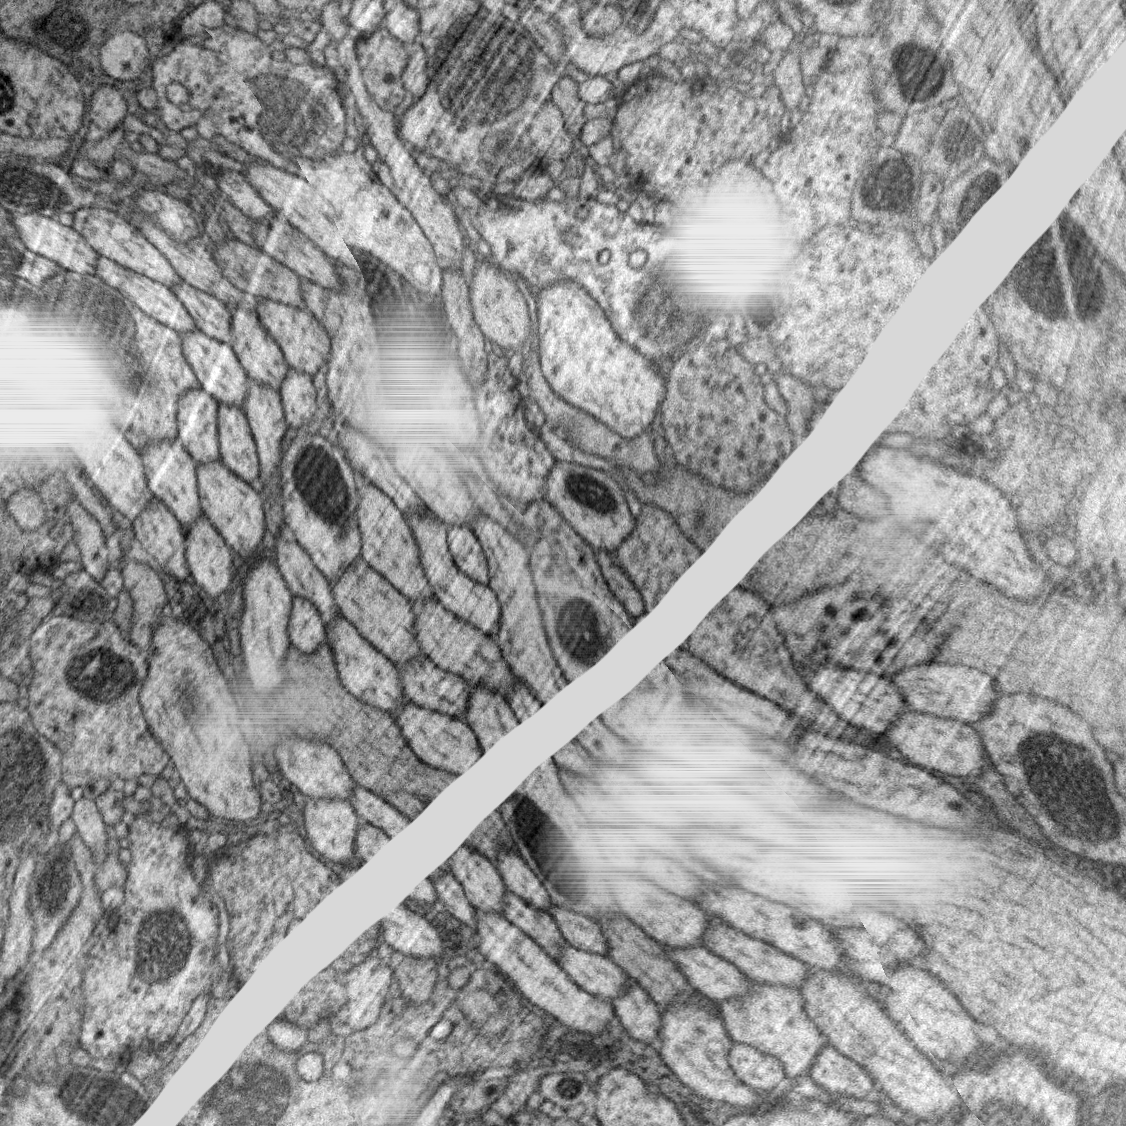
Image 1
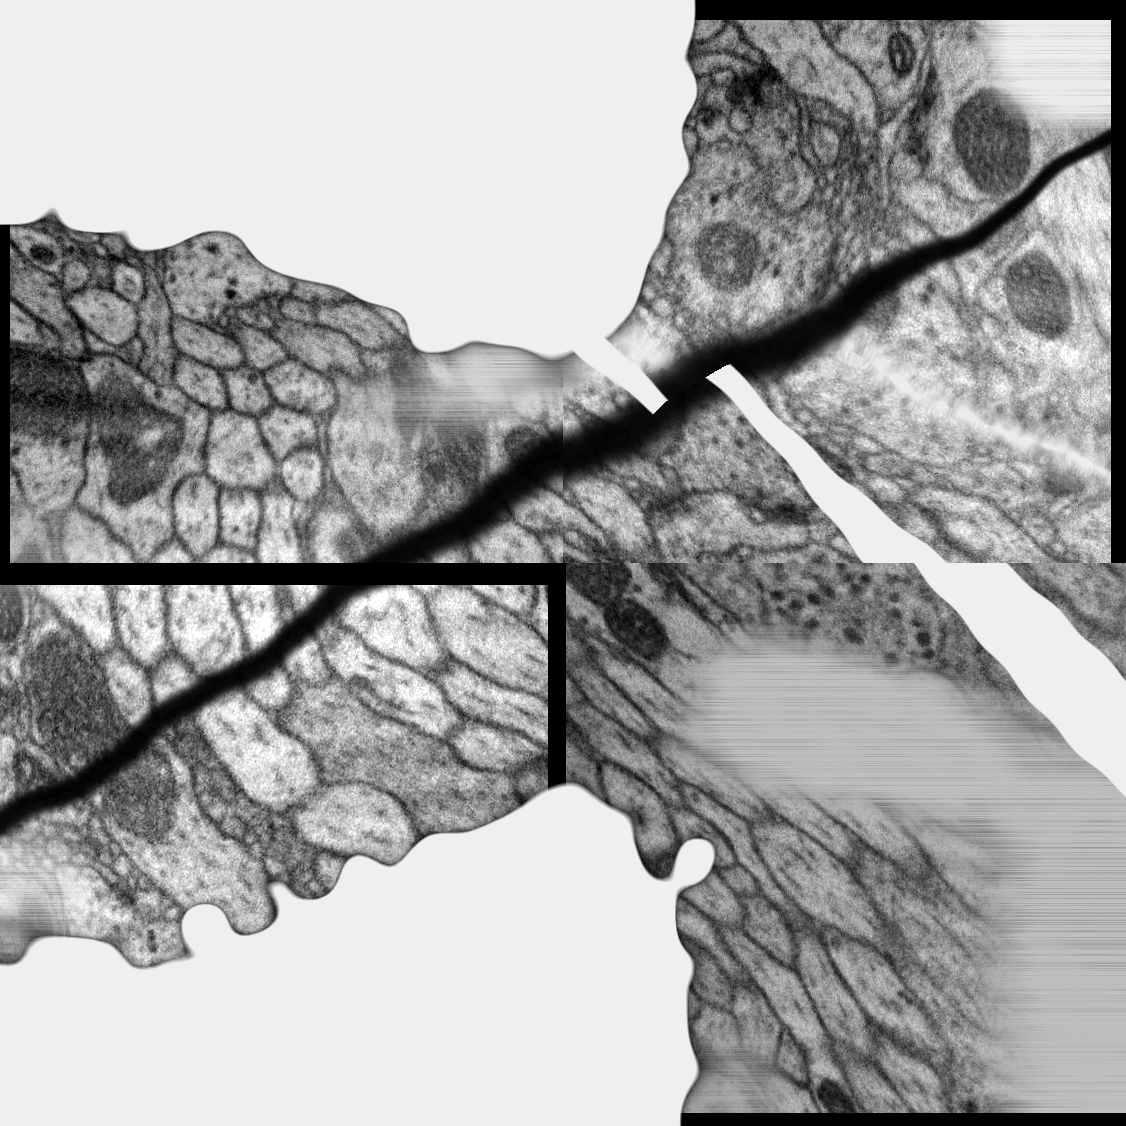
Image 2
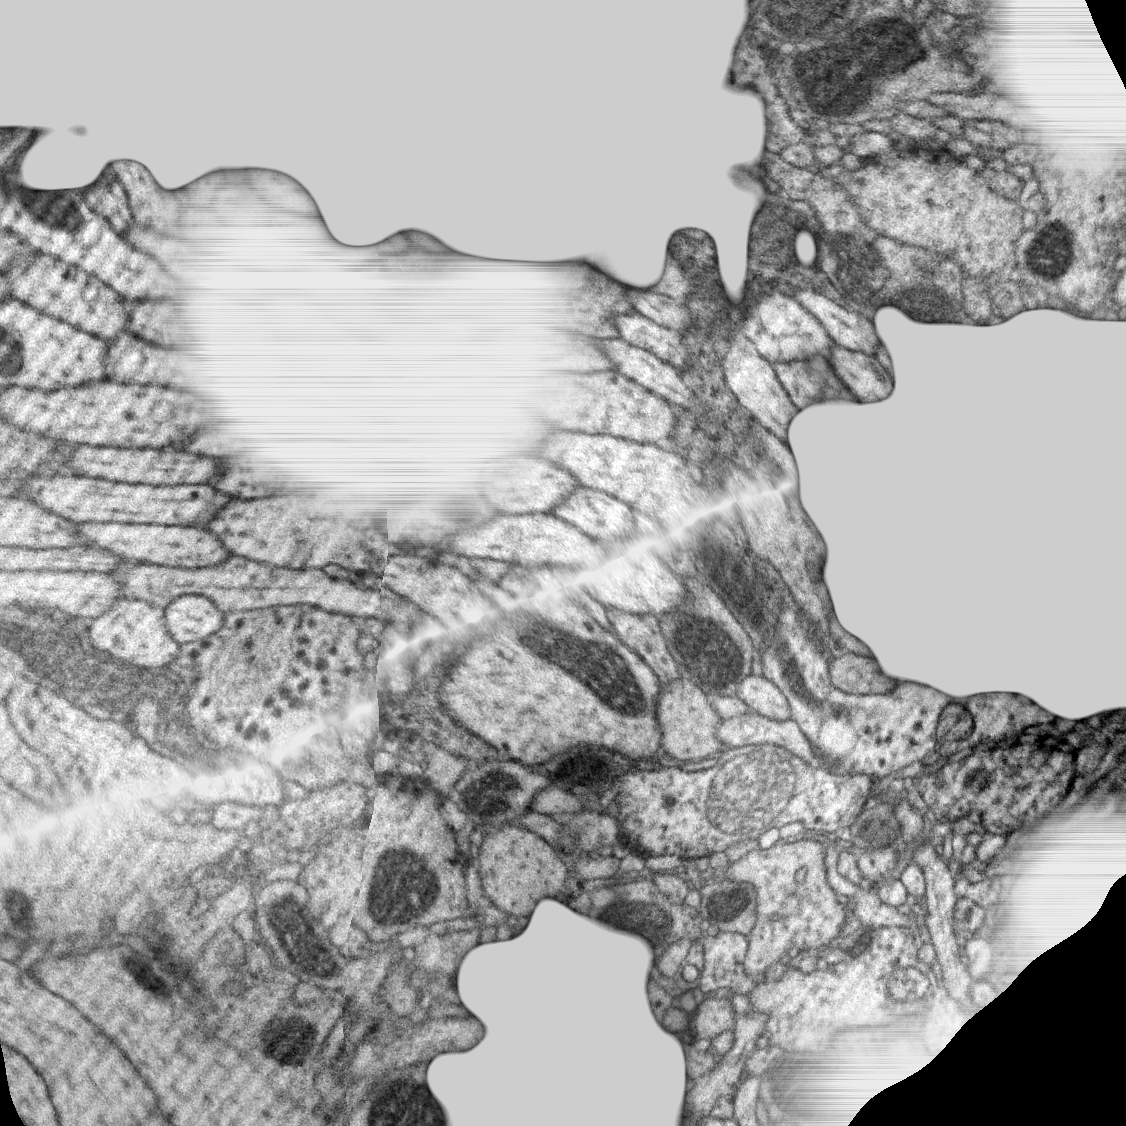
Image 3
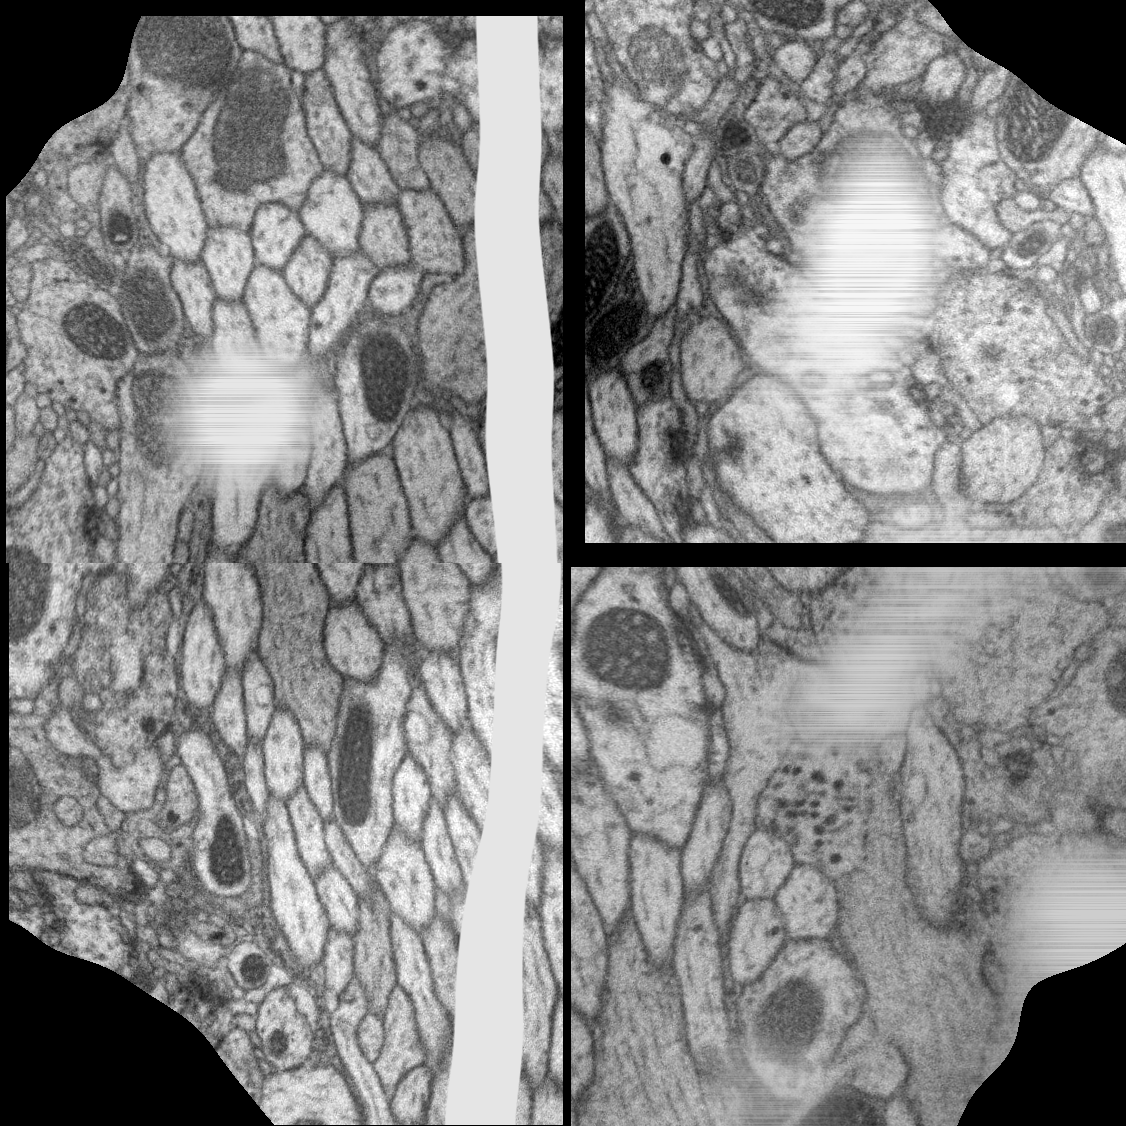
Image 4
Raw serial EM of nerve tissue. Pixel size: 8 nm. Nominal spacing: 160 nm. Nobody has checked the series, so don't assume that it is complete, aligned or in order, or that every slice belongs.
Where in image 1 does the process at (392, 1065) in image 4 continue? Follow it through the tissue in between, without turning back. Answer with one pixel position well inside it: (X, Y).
(769, 1019)

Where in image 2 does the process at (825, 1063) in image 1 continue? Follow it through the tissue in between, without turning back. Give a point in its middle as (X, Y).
(792, 1060)

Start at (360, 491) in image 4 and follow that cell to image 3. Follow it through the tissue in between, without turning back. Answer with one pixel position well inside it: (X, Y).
(608, 402)

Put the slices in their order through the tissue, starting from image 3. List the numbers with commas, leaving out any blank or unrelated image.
3, 2, 4, 1

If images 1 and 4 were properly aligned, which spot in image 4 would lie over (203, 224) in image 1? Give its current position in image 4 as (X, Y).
(436, 86)

